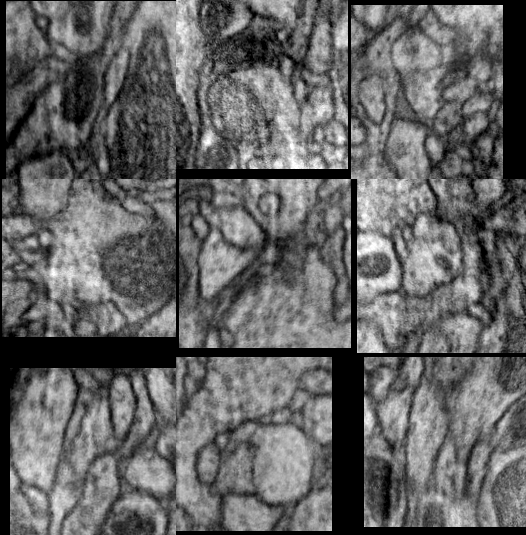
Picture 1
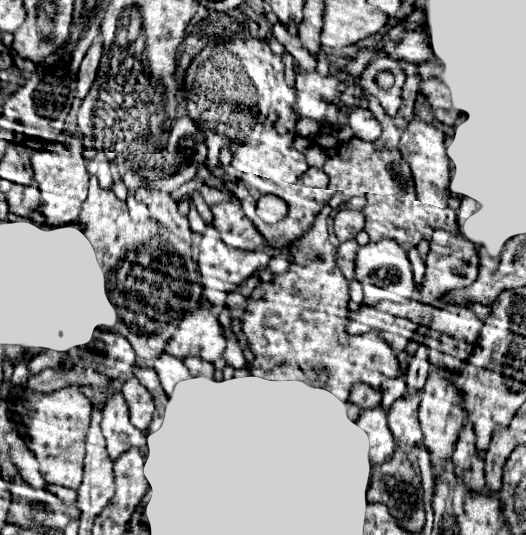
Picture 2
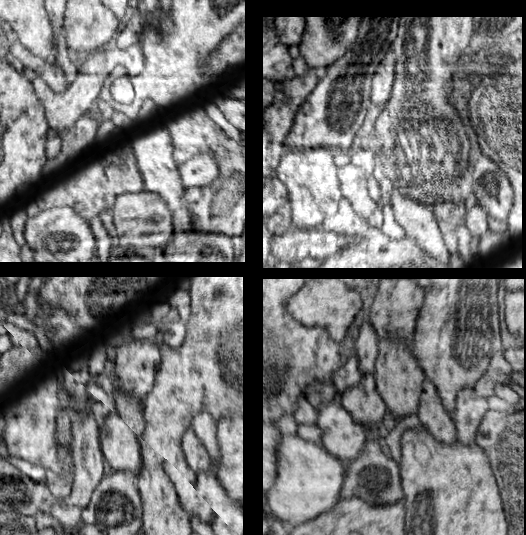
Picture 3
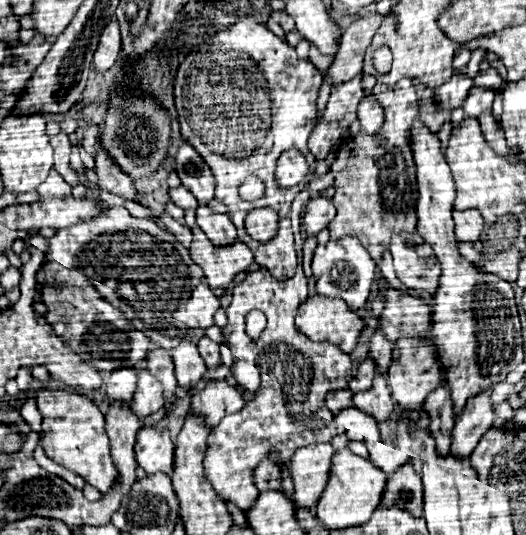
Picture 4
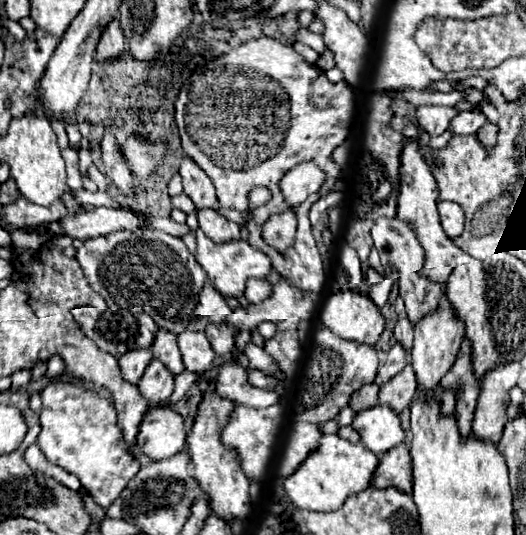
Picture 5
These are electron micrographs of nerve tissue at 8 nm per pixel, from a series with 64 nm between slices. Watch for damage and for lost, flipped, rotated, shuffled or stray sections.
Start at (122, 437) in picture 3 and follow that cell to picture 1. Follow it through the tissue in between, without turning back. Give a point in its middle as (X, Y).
(152, 475)

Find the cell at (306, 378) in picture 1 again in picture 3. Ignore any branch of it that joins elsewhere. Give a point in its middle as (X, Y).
(317, 394)

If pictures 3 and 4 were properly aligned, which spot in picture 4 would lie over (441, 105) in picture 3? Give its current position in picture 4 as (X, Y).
(155, 79)

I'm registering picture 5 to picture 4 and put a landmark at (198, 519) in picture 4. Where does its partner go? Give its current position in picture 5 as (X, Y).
(222, 506)

